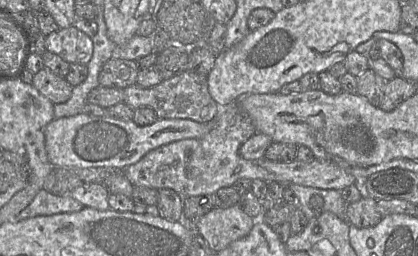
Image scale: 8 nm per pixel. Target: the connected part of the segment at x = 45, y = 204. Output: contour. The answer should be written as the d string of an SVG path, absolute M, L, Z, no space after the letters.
M42 189L32 202L17 215L17 219L19 221L40 215L78 212L84 207L70 194L57 196Z

